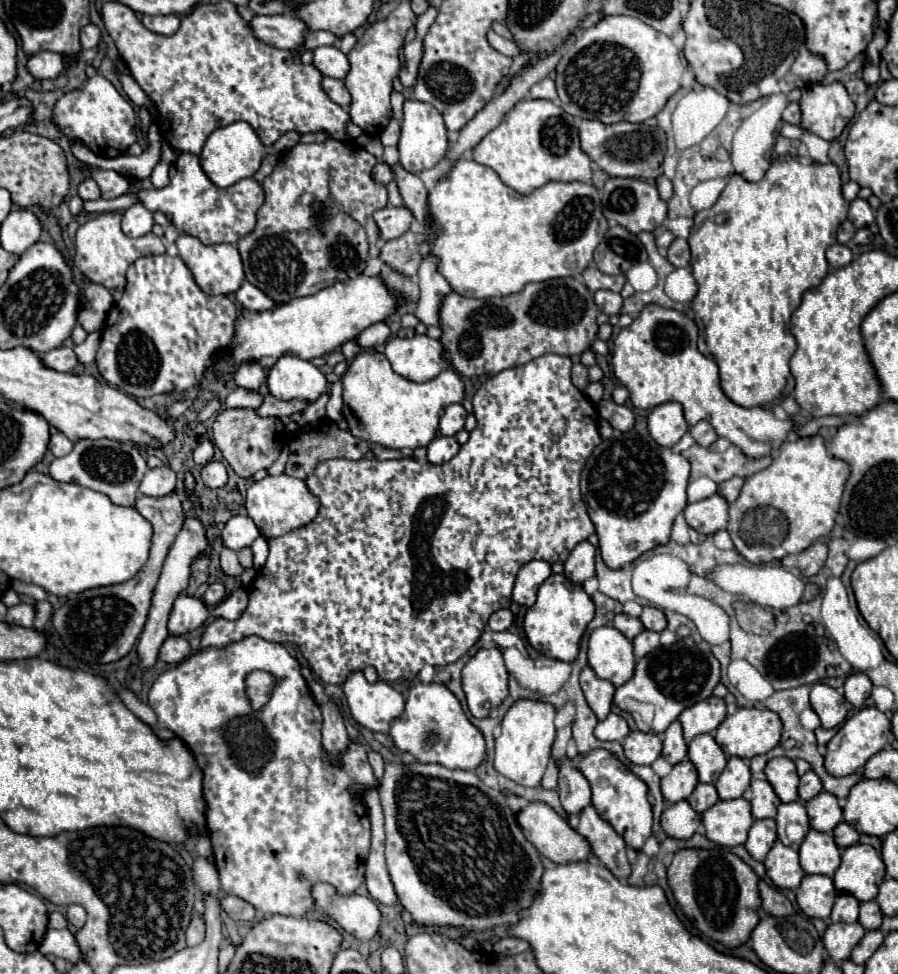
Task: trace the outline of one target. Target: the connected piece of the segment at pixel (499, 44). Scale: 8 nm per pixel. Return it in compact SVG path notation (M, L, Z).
M492 29L488 31L487 39L490 45L503 55L515 57L521 54L520 49L513 41L496 34Z

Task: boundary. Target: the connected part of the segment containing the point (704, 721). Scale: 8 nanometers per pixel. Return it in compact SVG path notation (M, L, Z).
M708 697L680 713L678 721L684 729L684 739L690 741L700 733L714 731L726 717L726 705L718 697Z

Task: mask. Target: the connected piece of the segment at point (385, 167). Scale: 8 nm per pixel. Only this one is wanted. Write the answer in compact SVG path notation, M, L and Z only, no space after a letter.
M378 161L378 163L374 165L374 169L372 169L372 177L374 177L378 183L382 183L382 185L386 185L386 183L390 183L390 181L394 179L390 165L384 163L384 161Z

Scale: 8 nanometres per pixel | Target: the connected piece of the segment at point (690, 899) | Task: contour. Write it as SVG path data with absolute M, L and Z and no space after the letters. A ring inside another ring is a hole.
M682 849L668 867L668 885L682 913L712 941L740 947L760 921L758 875L734 853L724 849Z

